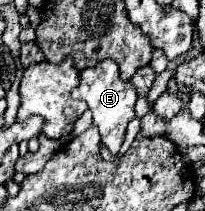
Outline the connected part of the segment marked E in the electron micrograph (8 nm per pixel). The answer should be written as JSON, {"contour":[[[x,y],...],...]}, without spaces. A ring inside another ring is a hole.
{"contour":[[[106,59],[106,61],[100,61],[96,67],[88,67],[88,69],[80,71],[80,85],[72,91],[72,97],[88,103],[88,109],[94,113],[94,125],[100,129],[102,143],[110,149],[112,155],[116,155],[124,143],[128,123],[136,117],[134,85],[130,81],[122,81],[118,65],[112,59]]]}

